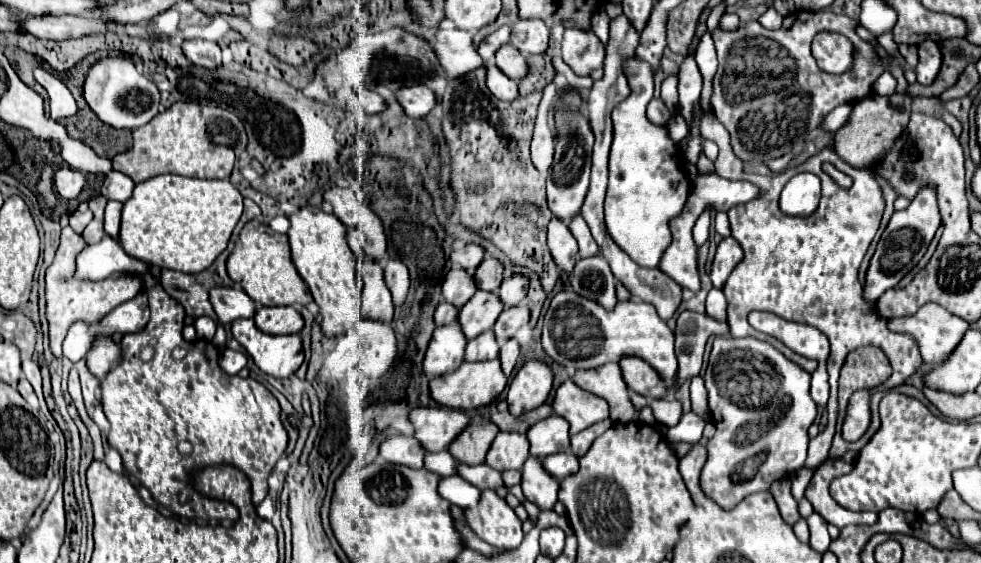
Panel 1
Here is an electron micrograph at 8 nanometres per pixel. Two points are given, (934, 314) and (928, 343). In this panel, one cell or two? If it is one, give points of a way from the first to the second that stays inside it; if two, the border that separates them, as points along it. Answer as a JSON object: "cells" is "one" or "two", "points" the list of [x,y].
{"cells":"one","points":[[933,329]]}

